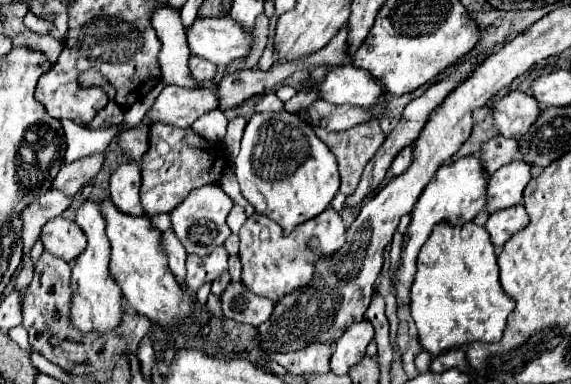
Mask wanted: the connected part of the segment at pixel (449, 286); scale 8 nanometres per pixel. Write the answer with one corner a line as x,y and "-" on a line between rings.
516,205
492,213
484,225
486,229
478,225
456,227
450,223
438,223
434,227
432,235
420,249
418,271
410,287
412,319
418,327
420,345
428,353
438,355
472,341
500,341
508,315
514,311
514,301
504,293
498,281
494,247
502,247
512,233
526,225
526,209
524,205

